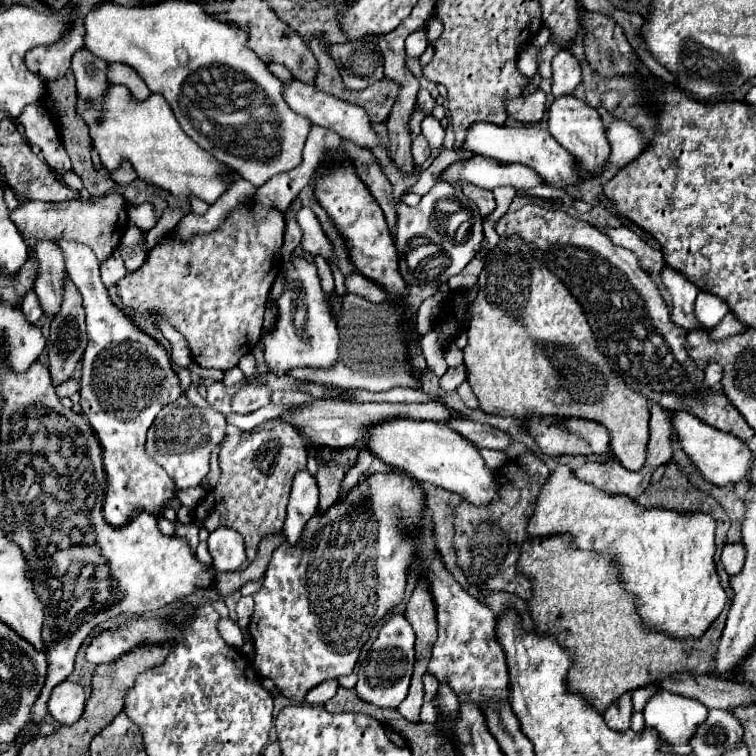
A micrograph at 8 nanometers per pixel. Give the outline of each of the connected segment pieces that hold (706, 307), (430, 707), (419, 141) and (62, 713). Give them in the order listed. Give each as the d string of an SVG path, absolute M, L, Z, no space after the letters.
M701 291L701 293L697 295L695 315L697 315L697 319L699 319L703 325L713 327L713 325L721 323L721 319L723 319L727 313L729 313L729 305L727 305L721 297L717 297L717 295L713 295L713 293L705 293L705 291Z
M433 702L424 703L420 710L420 721L435 724L437 721L437 712Z
M419 135L419 137L413 139L413 143L411 143L411 155L413 155L413 163L415 165L421 165L431 155L431 149L429 149L429 145L427 145L427 141L425 141L423 135Z
M63 681L59 683L47 701L47 709L51 717L61 725L73 725L81 715L85 707L85 691L79 683Z

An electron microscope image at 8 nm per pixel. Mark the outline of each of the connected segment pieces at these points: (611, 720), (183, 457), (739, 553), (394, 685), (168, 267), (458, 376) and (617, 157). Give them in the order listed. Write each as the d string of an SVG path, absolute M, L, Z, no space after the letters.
M625 693L625 697L621 697L621 701L615 701L607 711L605 711L605 723L609 729L613 731L627 731L629 729L629 721L631 721L631 695Z
M181 369L179 373L181 397L175 403L165 405L161 413L155 417L149 433L147 433L147 453L153 457L173 479L179 489L199 487L205 475L209 473L209 455L211 449L221 445L225 439L225 417L213 409L199 409L189 403L185 391L191 387L189 369Z
M727 543L721 553L721 563L727 575L737 575L743 569L745 561L745 547L741 543Z
M399 611L389 613L379 631L377 641L371 647L371 653L365 657L365 663L361 663L359 667L359 683L355 691L363 701L373 703L381 709L395 709L407 697L409 681L413 675L413 663L415 663L413 643L415 643L415 633L409 621L405 619L405 615Z
M243 203L239 209L233 209L233 213L225 219L225 225L213 233L193 235L187 241L165 235L147 253L147 259L137 271L127 271L127 275L117 281L117 295L129 309L137 315L149 317L153 323L157 323L159 317L167 319L169 325L187 339L191 357L199 367L229 371L243 355L253 351L255 343L263 335L265 305L281 267L283 233L285 215L281 211L271 209L263 221L255 221L253 203Z
M459 365L459 367L449 369L449 371L439 379L439 385L441 385L441 389L443 389L445 393L451 393L451 391L455 391L455 389L465 381L465 377L467 377L465 367Z
M615 119L611 123L611 127L607 129L607 139L611 143L611 157L607 167L625 167L629 161L637 159L647 149L647 143L643 141L641 133L621 119Z

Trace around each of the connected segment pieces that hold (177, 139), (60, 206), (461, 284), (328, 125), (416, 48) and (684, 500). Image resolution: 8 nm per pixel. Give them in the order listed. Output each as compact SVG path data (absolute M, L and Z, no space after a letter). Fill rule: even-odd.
M81 49L73 57L71 69L77 79L79 115L89 125L91 141L109 171L117 169L123 159L129 159L141 181L167 189L173 195L193 193L205 203L215 203L221 193L229 189L235 173L219 165L215 157L209 157L209 153L181 131L173 111L161 95L149 95L145 101L135 101L125 85L111 85L107 81L107 63L87 49ZM87 99L93 105L85 105ZM97 119L101 119L101 123L97 123Z
M109 193L101 199L71 199L71 201L61 201L61 203L45 203L45 201L25 201L21 207L13 209L11 221L17 223L19 231L23 233L29 253L33 251L33 241L37 239L51 239L57 241L59 237L65 235L65 239L79 241L89 245L97 259L103 261L107 259L115 247L119 245L119 239L125 233L125 227L129 225L127 219L127 209L123 209L125 197L121 193Z
M475 257L459 275L451 277L449 279L449 287L455 291L455 289L467 289L467 287L473 287L479 279L479 273L483 269L483 261L485 257Z
M297 79L289 81L289 83L283 83L283 99L287 101L287 105L307 117L311 121L311 125L319 125L319 127L325 127L325 129L331 129L335 133L339 133L343 139L347 141L353 141L353 143L361 143L365 145L367 149L375 147L379 143L379 137L375 135L375 131L371 129L371 123L369 123L369 117L365 113L363 107L359 105L353 105L353 103L347 103L347 101L341 101L329 93L321 93L317 87L313 85L307 85L307 83L301 83Z
M421 27L417 31L413 31L407 39L405 39L405 51L409 57L421 57L423 51L427 49L429 41L427 41L427 27Z
M667 463L665 475L659 483L651 483L641 497L637 497L639 505L649 507L665 507L679 513L707 513L717 521L717 527L729 527L729 517L721 509L721 505L711 499L707 493L693 489L687 483L687 475L679 471L675 463Z

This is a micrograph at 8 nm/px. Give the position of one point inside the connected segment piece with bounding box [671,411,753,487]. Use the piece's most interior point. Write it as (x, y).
(720, 459)

